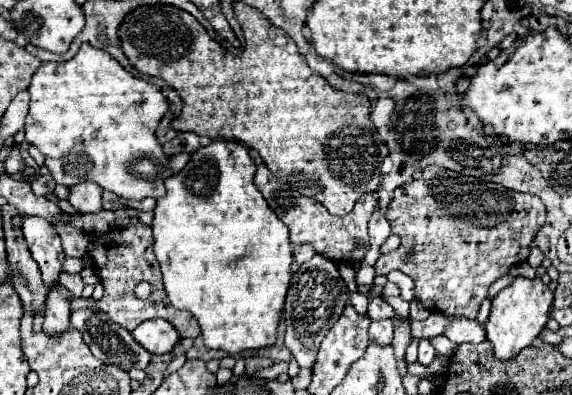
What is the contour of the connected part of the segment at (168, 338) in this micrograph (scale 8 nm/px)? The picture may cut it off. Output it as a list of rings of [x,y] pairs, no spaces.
[[[145,320],[131,334],[151,354],[171,352],[173,346],[179,342],[175,326],[165,320]]]

